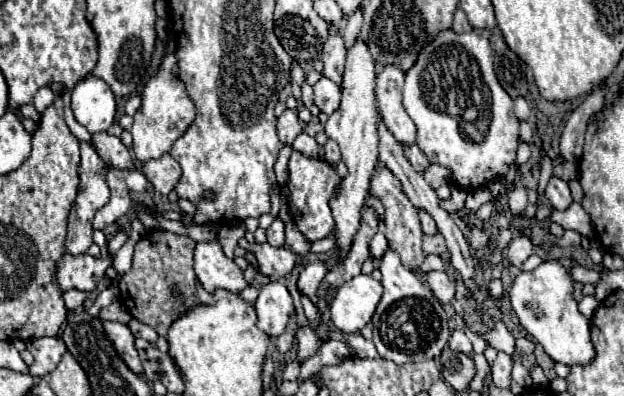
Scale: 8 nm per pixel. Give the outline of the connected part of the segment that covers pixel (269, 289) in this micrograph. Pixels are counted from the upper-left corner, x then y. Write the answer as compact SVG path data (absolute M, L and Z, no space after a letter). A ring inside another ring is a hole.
M268 282L266 286L262 286L260 296L254 306L258 314L256 326L272 338L284 332L286 322L290 314L294 312L292 296L282 282Z

